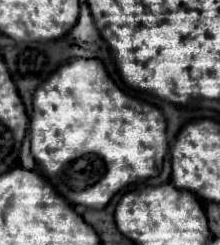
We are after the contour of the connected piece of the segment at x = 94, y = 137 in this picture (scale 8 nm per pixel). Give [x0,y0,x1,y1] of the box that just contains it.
[30,58,168,210]

